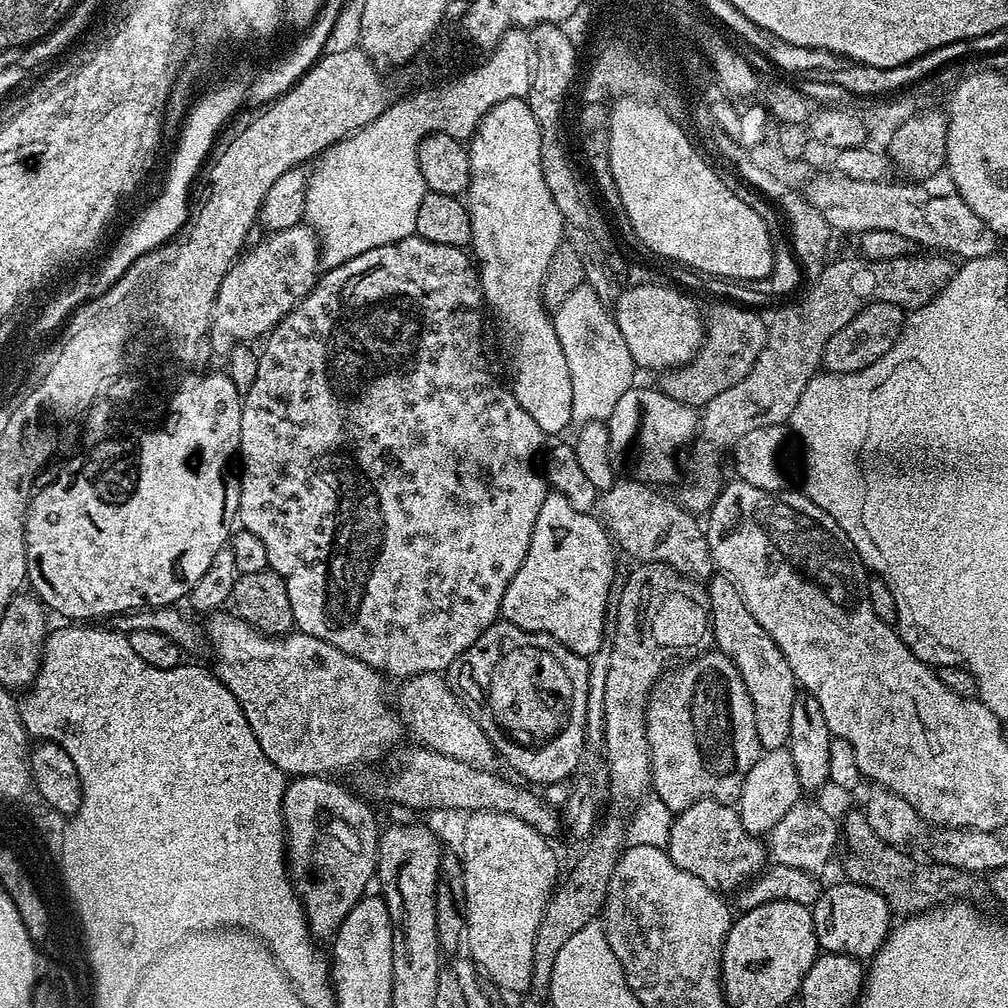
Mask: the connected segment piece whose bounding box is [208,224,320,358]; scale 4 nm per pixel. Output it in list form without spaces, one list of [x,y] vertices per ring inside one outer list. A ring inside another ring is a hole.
[[[299,224],[269,233],[266,239],[260,241],[252,250],[247,249],[227,272],[222,286],[219,287],[218,298],[215,299],[208,335],[208,343],[210,342],[213,352],[224,358],[237,346],[251,343],[250,340],[256,338],[263,339],[311,292],[319,274],[319,240],[307,225]]]

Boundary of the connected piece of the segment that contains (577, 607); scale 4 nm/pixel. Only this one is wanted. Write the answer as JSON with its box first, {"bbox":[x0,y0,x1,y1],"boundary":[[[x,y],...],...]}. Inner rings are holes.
{"bbox":[500,494,618,658],"boundary":[[[549,494],[538,510],[530,550],[506,586],[500,616],[522,630],[550,634],[574,654],[592,658],[606,644],[604,624],[612,582],[618,575],[616,556],[608,529],[592,512],[570,506],[565,496]]]}

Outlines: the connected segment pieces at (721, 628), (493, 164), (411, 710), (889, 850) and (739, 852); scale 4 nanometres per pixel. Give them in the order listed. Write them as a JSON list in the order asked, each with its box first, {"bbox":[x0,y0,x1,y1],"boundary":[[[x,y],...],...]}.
[{"bbox":[707,574,798,752],"boundary":[[[716,574],[707,581],[708,605],[712,611],[712,638],[715,647],[734,662],[738,674],[742,674],[742,682],[746,682],[746,690],[750,694],[750,702],[754,706],[754,726],[758,726],[758,742],[764,752],[773,752],[775,748],[787,745],[790,738],[790,713],[794,706],[794,698],[798,685],[782,650],[758,626],[754,614],[746,610],[746,602],[736,589],[736,583],[723,574]]]},{"bbox":[466,99,573,433],"boundary":[[[507,99],[494,105],[480,119],[480,125],[466,147],[470,166],[466,193],[468,228],[472,231],[470,252],[478,265],[487,311],[496,319],[504,352],[512,363],[510,387],[514,398],[518,398],[518,406],[538,422],[544,433],[560,432],[566,424],[573,423],[570,369],[566,366],[566,354],[562,354],[562,342],[558,342],[558,334],[552,325],[552,316],[544,307],[542,286],[546,266],[550,266],[554,250],[558,250],[562,243],[564,223],[558,214],[558,206],[554,206],[554,198],[550,198],[550,186],[546,186],[546,178],[542,178],[542,138],[527,99]]]},{"bbox":[394,672,498,769],"boundary":[[[423,672],[417,676],[407,677],[404,684],[394,692],[394,707],[402,721],[417,736],[419,743],[431,748],[438,754],[449,755],[450,758],[461,759],[472,767],[495,769],[498,764],[496,748],[486,738],[482,726],[473,718],[471,711],[460,703],[451,683],[441,673]]]},{"bbox":[842,811,989,917],"boundary":[[[863,811],[850,813],[844,824],[842,820],[842,852],[843,848],[844,872],[848,875],[845,877],[853,884],[882,894],[897,917],[917,916],[919,912],[928,912],[949,902],[971,902],[980,906],[984,899],[989,899],[987,883],[977,873],[964,872],[952,865],[937,862],[923,864],[907,856],[907,851],[882,842],[882,838],[874,834],[870,822],[866,822]]]},{"bbox":[667,799,768,892],"boundary":[[[703,799],[673,817],[668,831],[667,854],[676,866],[701,879],[719,892],[735,891],[745,880],[752,879],[764,870],[768,862],[768,851],[765,843],[755,834],[748,832],[741,825],[739,811],[725,801]]]}]

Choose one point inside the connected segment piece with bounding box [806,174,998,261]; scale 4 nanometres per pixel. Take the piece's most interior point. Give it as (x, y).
(937, 218)

